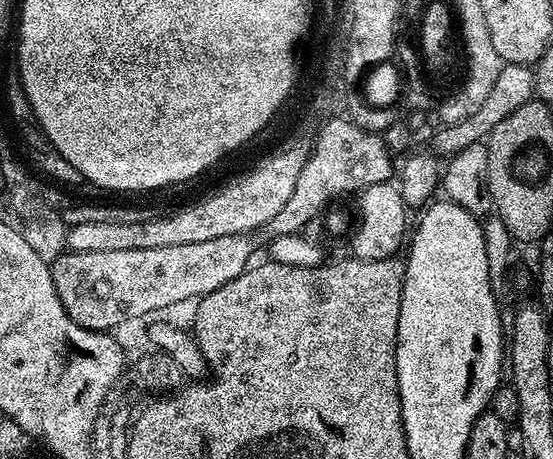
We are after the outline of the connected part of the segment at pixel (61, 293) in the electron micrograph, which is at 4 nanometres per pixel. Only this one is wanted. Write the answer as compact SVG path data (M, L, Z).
M255 234L227 235L214 237L214 241L202 241L198 245L170 245L162 249L114 249L102 253L82 253L68 251L57 254L51 260L54 289L66 309L66 313L79 327L91 331L111 332L111 327L119 323L128 323L131 319L140 319L143 315L155 316L155 311L163 307L172 307L175 303L193 301L214 293L248 270L253 262L252 254L256 251Z

